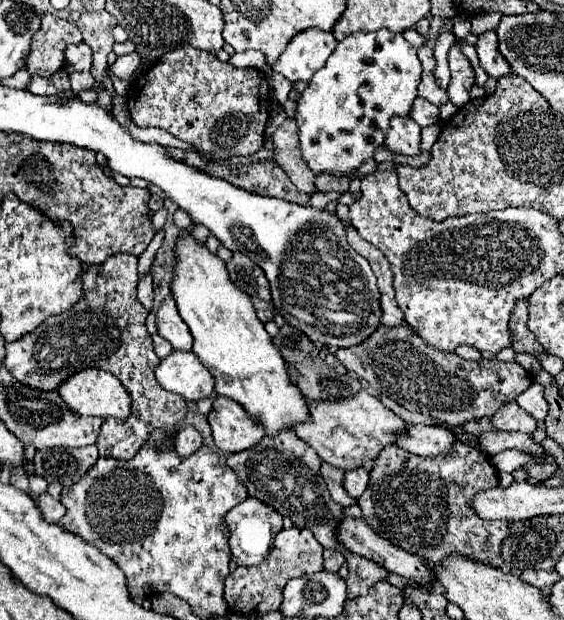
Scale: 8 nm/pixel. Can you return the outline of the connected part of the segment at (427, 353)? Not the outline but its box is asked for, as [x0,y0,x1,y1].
[337,325,531,425]

